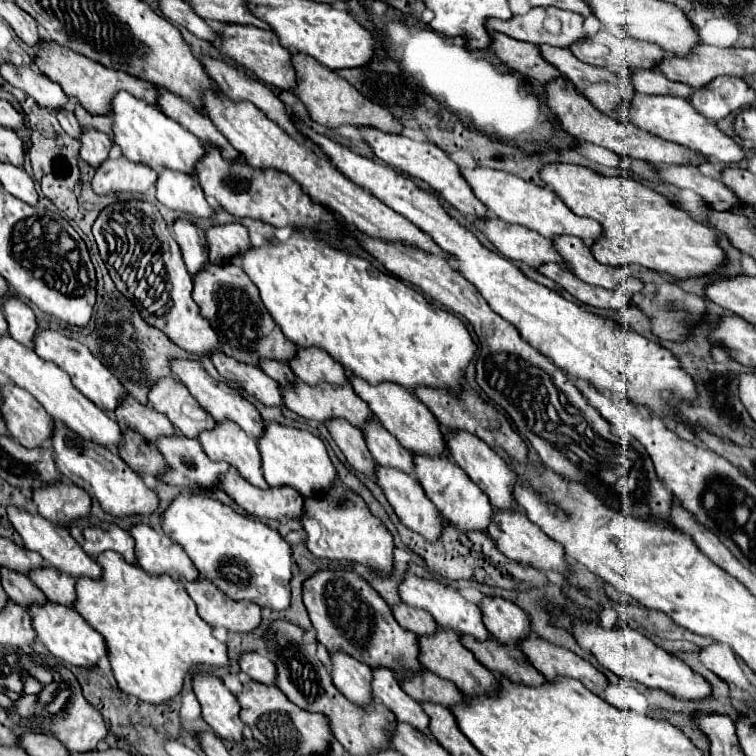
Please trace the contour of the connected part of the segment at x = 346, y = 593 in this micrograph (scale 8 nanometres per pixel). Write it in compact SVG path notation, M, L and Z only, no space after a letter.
M321 570L321 572L315 572L303 584L303 604L309 612L313 628L317 630L317 640L329 652L345 652L345 654L357 658L359 662L369 664L371 668L377 668L377 666L391 668L393 674L399 674L399 678L407 676L407 674L417 674L417 670L423 668L417 662L417 656L419 656L417 636L411 634L409 630L403 630L397 624L397 620L391 614L389 604L357 572L349 572L349 570Z

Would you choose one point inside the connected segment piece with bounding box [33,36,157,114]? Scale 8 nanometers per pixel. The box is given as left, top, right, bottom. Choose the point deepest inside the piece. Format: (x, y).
(94, 85)

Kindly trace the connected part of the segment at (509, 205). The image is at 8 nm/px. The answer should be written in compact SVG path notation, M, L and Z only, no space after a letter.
M483 166L473 168L473 170L461 170L461 174L473 188L473 194L489 208L489 212L493 212L503 222L521 224L529 230L539 232L541 236L545 236L549 240L553 240L555 236L569 234L569 236L581 238L585 244L593 244L601 238L599 222L573 214L569 210L569 206L565 206L565 202L549 188L541 188L541 186L535 186L533 182L525 182L513 174L493 170L493 168L483 168Z

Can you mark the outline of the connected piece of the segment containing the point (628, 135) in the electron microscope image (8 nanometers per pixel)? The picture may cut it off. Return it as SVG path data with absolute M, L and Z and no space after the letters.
M559 78L555 82L547 84L547 106L555 112L559 124L563 130L567 130L571 136L575 136L577 140L585 140L597 146L603 146L619 156L627 156L627 158L637 158L643 162L649 162L651 166L659 166L659 164L691 164L691 166L699 166L703 162L707 162L705 156L695 154L693 150L687 150L685 146L675 146L671 142L663 142L663 138L655 138L653 134L647 134L645 130L639 130L635 124L621 120L621 118L613 118L607 116L603 112L599 112L569 80Z

